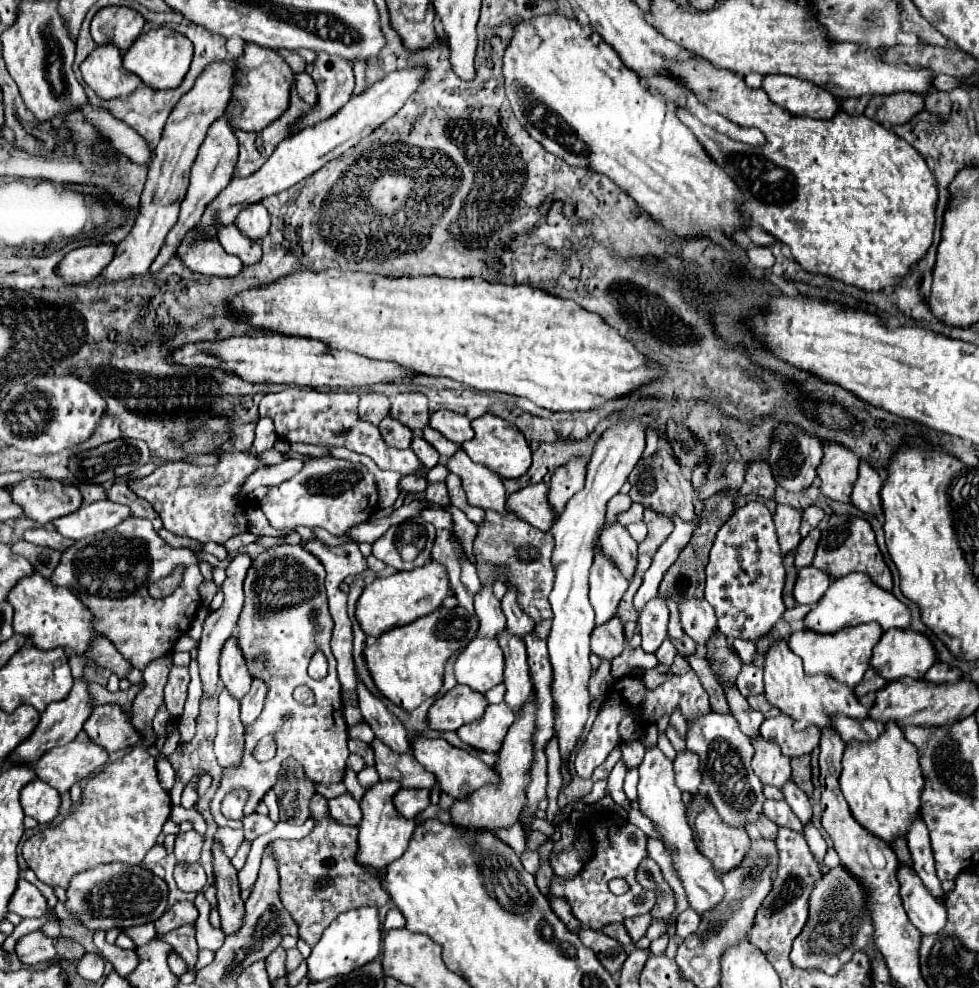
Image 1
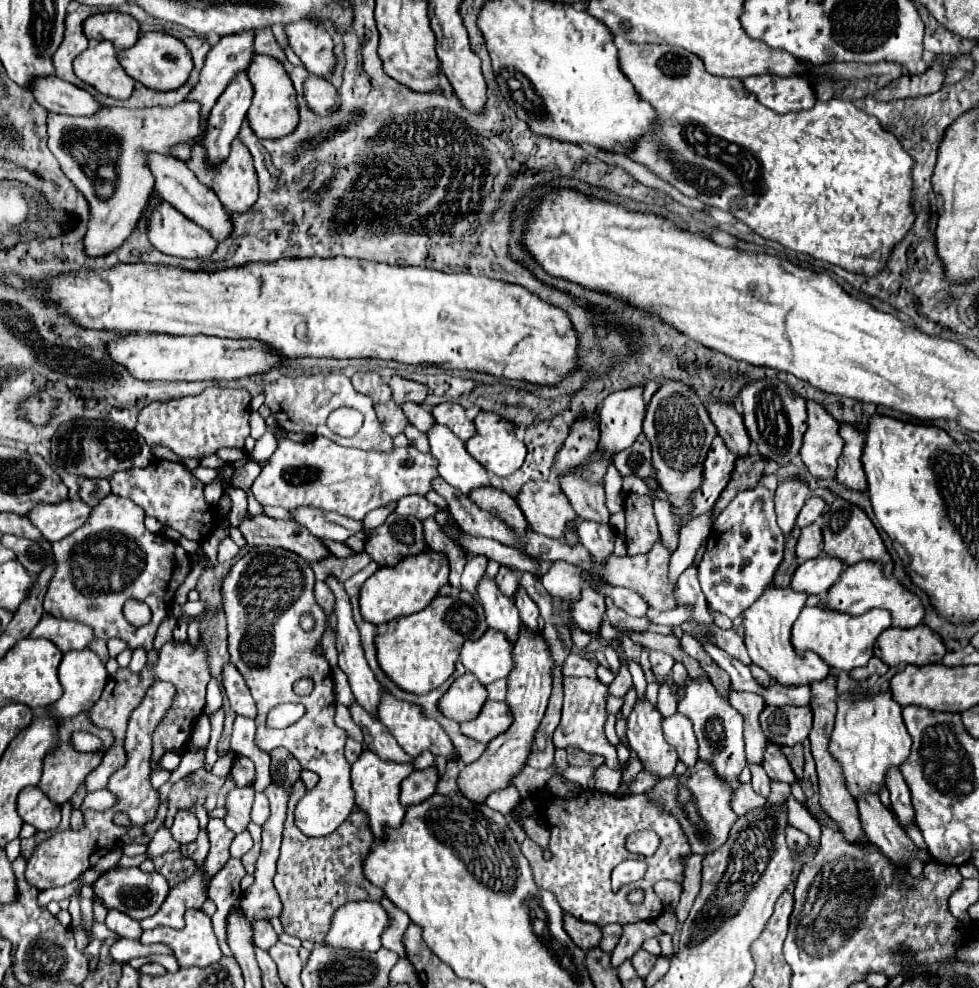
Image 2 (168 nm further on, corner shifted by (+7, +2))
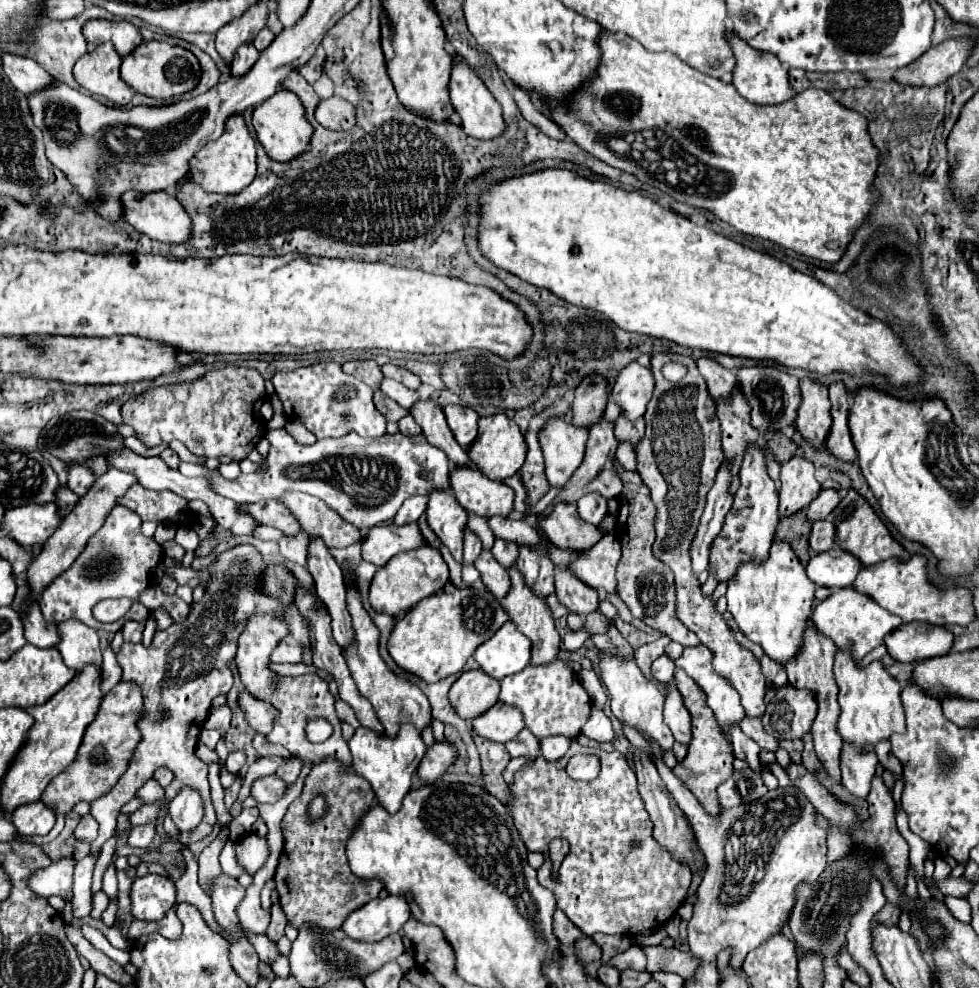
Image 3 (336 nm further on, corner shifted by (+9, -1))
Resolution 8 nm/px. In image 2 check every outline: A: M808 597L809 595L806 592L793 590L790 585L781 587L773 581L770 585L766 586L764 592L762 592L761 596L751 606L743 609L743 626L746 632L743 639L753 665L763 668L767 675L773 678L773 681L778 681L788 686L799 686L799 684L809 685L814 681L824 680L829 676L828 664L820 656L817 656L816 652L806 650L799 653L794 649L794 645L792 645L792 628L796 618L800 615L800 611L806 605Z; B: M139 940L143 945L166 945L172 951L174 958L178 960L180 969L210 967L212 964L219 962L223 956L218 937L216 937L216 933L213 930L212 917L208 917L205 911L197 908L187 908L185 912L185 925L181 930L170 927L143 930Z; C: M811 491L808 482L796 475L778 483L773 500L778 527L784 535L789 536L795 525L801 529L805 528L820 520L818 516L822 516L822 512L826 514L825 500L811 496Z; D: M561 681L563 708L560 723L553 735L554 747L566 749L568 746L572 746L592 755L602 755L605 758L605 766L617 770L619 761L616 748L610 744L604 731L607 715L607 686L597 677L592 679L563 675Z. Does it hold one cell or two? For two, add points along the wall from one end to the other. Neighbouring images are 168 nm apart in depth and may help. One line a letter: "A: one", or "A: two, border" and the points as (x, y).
A: one
B: one
C: two, border (810, 496), (799, 509), (795, 519), (796, 524)
D: one

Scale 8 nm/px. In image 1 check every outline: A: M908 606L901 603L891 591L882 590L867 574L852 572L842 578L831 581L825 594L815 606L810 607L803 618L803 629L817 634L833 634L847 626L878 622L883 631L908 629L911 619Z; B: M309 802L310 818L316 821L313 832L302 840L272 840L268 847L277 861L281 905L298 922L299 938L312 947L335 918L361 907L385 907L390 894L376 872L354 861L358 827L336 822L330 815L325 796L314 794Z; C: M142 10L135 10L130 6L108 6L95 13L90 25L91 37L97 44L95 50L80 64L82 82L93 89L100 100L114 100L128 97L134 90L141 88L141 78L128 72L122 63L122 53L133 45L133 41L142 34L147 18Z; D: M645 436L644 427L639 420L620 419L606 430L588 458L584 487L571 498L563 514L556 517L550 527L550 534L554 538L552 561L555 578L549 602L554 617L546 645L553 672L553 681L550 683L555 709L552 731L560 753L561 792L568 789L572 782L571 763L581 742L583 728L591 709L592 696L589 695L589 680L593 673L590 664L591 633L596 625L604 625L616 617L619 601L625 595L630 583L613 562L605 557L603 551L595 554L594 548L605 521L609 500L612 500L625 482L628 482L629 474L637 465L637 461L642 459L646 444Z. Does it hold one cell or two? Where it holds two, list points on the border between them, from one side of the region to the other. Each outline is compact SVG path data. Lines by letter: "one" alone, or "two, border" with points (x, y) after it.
A: one
B: one
C: two, border (97, 45), (112, 43), (121, 53)
D: two, border (595, 554), (589, 568), (587, 597), (593, 610), (593, 619), (596, 624)

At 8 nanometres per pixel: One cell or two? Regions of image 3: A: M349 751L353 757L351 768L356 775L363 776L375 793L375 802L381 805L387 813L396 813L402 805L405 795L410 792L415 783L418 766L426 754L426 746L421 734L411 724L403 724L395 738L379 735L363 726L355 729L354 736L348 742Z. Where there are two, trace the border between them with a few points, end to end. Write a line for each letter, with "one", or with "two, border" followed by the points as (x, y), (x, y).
A: one

